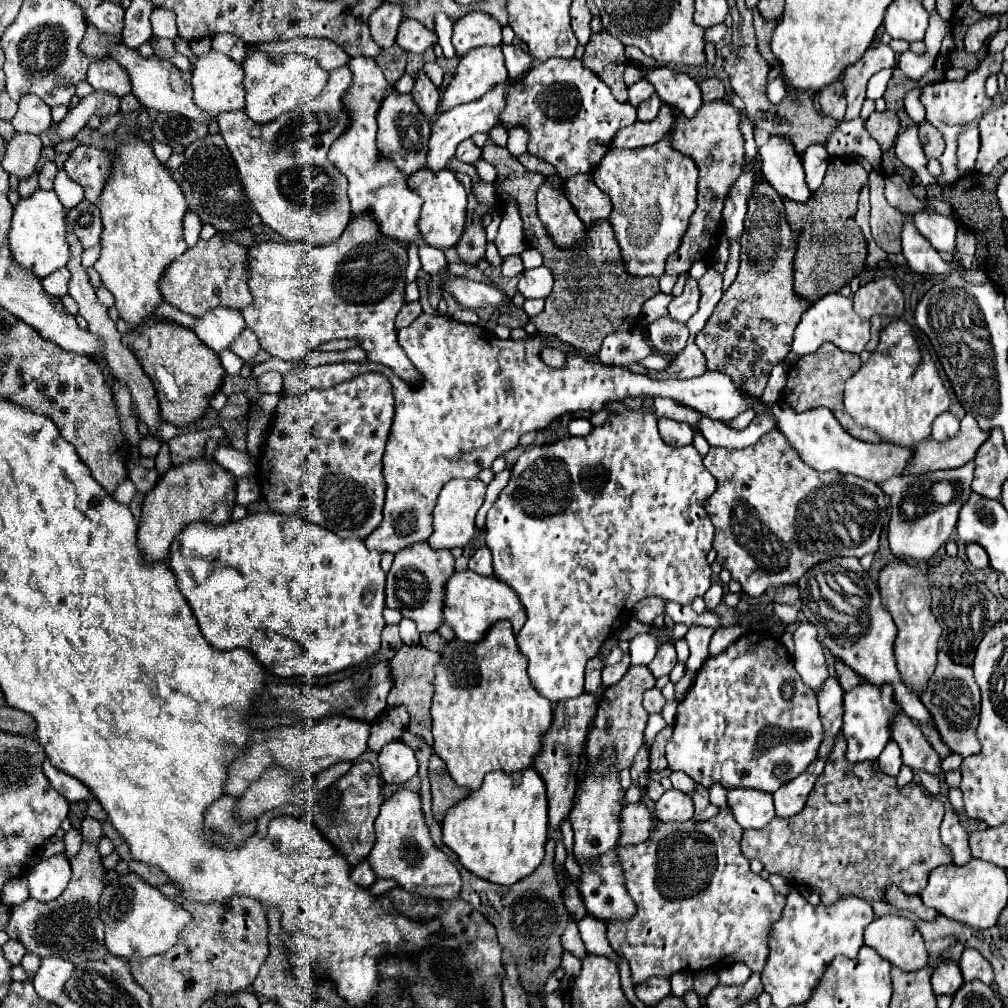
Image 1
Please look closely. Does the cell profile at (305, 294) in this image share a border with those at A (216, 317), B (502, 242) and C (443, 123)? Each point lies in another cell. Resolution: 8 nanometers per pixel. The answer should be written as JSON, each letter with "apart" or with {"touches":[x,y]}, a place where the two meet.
{"A":{"touches":[243,319]},"B":"apart","C":"apart"}

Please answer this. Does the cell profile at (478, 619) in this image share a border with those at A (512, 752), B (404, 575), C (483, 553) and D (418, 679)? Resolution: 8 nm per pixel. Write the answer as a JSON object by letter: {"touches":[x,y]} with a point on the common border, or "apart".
{"A":{"touches":[487,631]},"B":{"touches":[444,596]},"C":{"touches":[479,573]},"D":"apart"}

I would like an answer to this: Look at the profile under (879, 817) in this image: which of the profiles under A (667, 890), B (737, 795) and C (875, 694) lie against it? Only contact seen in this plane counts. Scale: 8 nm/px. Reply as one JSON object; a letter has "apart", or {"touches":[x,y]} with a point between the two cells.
{"A":{"touches":[740,847]},"B":{"touches":[762,827]},"C":{"touches":[848,759]}}

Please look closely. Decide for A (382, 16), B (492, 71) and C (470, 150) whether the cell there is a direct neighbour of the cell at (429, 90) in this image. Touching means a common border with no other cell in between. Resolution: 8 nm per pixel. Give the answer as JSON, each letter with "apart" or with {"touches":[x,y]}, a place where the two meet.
{"A":"apart","B":{"touches":[438,104]},"C":"apart"}

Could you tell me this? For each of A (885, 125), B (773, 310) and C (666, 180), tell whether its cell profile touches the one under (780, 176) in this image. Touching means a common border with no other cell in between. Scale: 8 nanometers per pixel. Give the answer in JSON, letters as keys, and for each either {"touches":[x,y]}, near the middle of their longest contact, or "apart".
{"A":"apart","B":{"touches":[773,188]},"C":"apart"}

